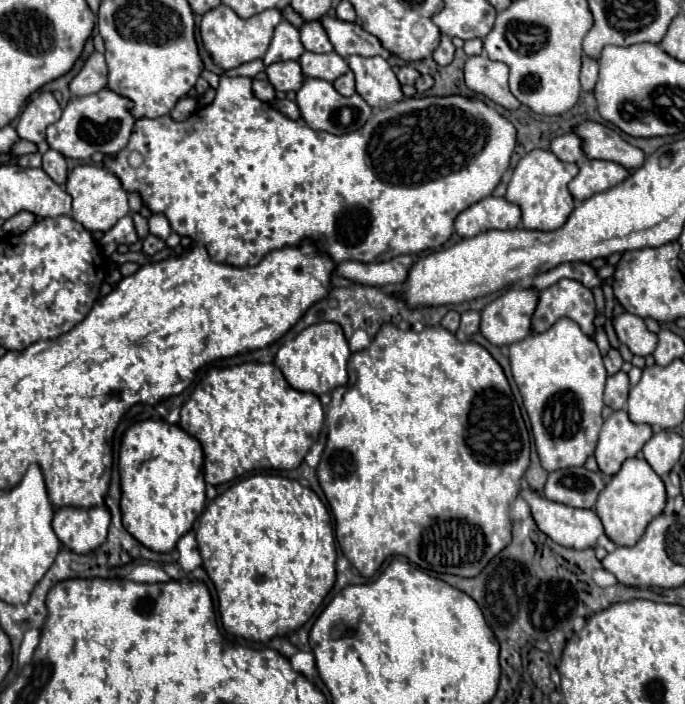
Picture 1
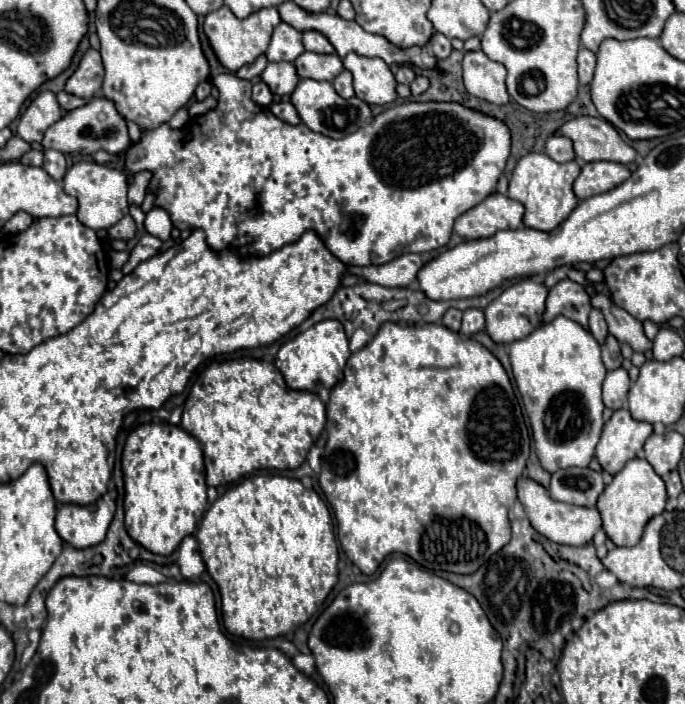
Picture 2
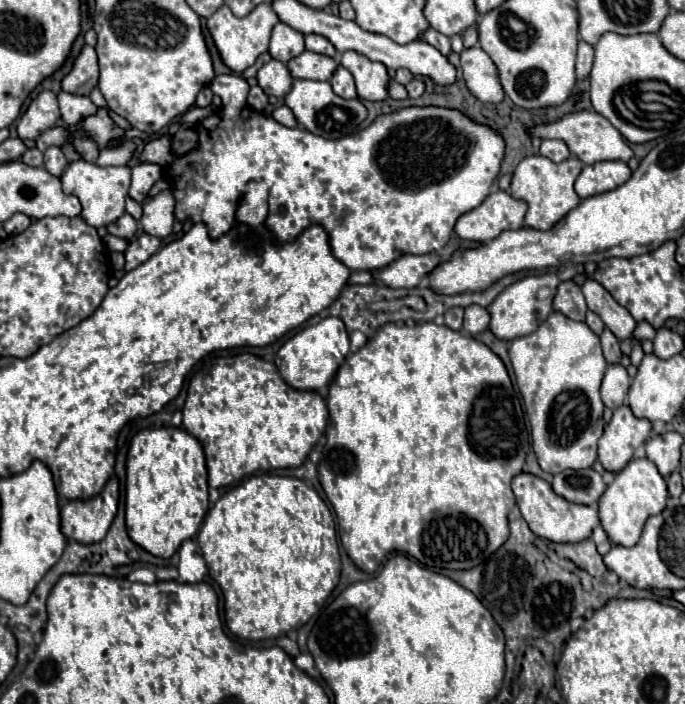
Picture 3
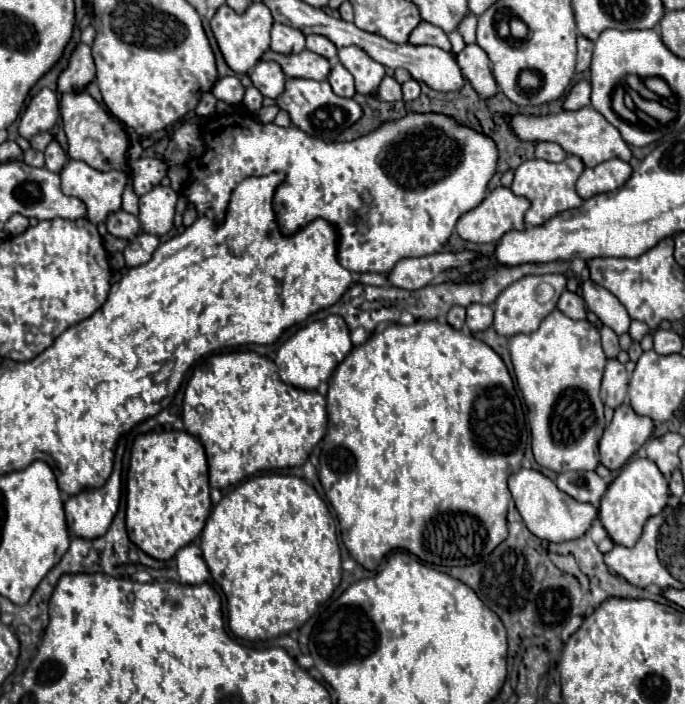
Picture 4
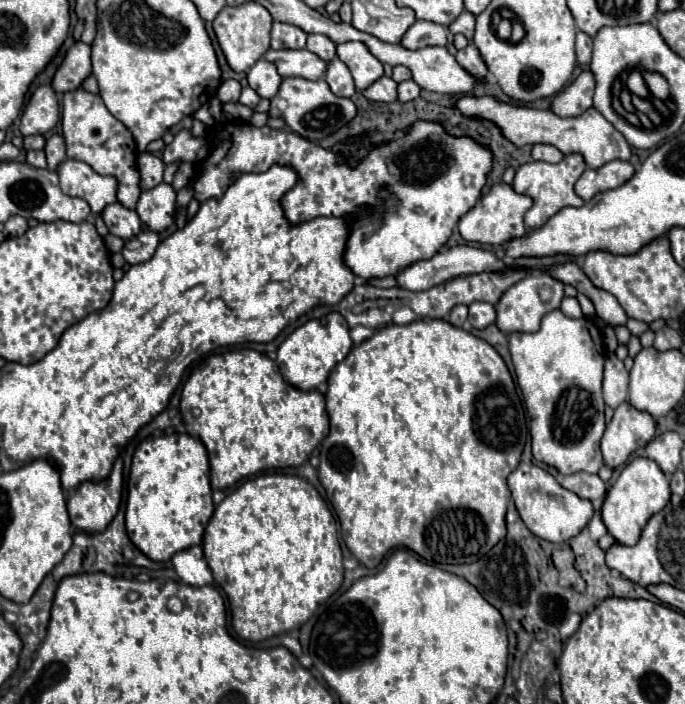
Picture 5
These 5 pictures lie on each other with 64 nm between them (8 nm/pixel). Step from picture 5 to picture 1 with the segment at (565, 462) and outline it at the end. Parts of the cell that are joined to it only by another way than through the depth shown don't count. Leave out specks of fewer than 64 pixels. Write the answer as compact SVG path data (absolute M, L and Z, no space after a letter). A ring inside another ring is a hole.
M560 318L546 332L530 334L524 340L514 342L510 346L510 364L512 364L514 382L518 384L520 394L524 398L524 408L532 424L536 452L540 456L542 468L546 472L554 472L570 466L584 466L586 458L594 454L598 434L604 422L600 412L604 408L602 392L604 392L604 382L608 378L606 368L602 364L602 354L594 338L584 334L574 320Z

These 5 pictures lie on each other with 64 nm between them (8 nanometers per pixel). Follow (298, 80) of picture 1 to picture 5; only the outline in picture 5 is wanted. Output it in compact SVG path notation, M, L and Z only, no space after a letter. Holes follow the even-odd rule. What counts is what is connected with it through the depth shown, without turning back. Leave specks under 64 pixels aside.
M260 58L248 72L248 86L260 96L260 98L272 98L276 96L278 88L280 88L280 74L276 72L276 66L264 58Z

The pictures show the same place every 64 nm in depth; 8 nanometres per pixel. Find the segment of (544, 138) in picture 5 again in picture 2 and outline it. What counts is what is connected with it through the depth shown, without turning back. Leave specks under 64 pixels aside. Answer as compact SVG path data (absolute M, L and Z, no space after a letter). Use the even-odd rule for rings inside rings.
M576 116L556 130L556 136L566 136L574 144L576 158L584 162L612 160L630 164L636 160L636 150L628 146L618 130L604 118Z

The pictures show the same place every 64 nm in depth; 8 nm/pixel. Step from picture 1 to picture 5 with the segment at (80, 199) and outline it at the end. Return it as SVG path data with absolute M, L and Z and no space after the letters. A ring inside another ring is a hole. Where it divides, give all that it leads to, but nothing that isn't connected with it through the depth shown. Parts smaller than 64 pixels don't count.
M64 160L56 172L60 176L62 192L86 200L92 212L100 214L106 204L116 202L116 178L100 176L86 162Z

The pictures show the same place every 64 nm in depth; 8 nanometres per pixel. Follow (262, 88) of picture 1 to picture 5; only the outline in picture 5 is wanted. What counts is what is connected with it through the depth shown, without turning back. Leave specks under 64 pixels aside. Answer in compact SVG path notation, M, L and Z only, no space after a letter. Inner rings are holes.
M242 88L242 94L240 94L240 104L244 104L244 106L248 106L248 108L254 108L256 104L260 102L260 96L252 90L252 88Z

